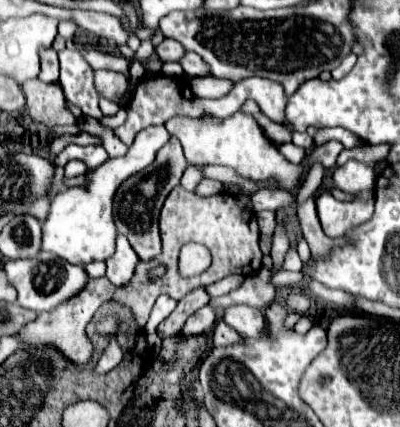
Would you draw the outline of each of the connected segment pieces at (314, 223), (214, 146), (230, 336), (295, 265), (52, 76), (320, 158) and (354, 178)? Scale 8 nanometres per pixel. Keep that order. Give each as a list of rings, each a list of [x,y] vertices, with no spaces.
[[[310,196],[306,202],[298,204],[298,220],[302,226],[302,234],[312,250],[312,256],[316,254],[324,254],[324,250],[328,250],[328,246],[336,246],[336,240],[328,238],[320,226],[318,214],[316,214],[316,202],[314,196]]]
[[[238,110],[228,118],[208,118],[194,120],[190,126],[168,128],[172,136],[176,136],[184,148],[184,156],[190,164],[222,164],[234,168],[240,176],[250,180],[266,180],[276,178],[282,190],[298,188],[306,173],[306,166],[288,162],[278,150],[276,144],[268,140],[264,130],[258,126],[252,114]]]
[[[222,320],[214,326],[214,346],[234,346],[234,344],[240,344],[240,336],[230,328],[226,326]]]
[[[290,248],[288,253],[285,256],[284,262],[280,267],[280,270],[288,270],[300,272],[303,268],[303,262],[301,261],[297,250]]]
[[[40,50],[40,58],[42,58],[42,70],[38,80],[46,84],[58,82],[60,70],[58,54],[54,50]]]
[[[330,140],[330,142],[322,144],[322,146],[316,146],[316,148],[308,154],[306,162],[308,162],[308,166],[320,162],[324,168],[334,168],[336,158],[338,158],[338,154],[340,154],[342,150],[344,150],[344,146],[340,142]]]
[[[348,160],[344,166],[334,170],[332,178],[340,190],[356,194],[360,190],[374,186],[376,172],[374,172],[374,166],[370,166],[370,164],[364,164],[358,160]]]

